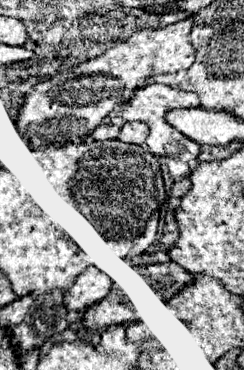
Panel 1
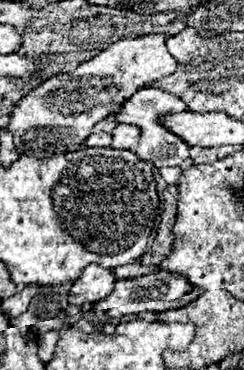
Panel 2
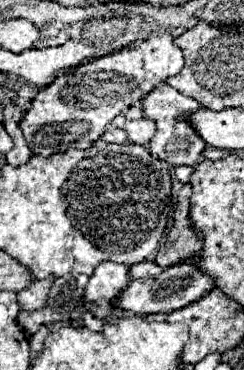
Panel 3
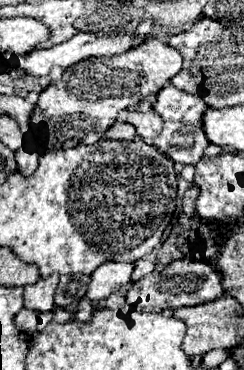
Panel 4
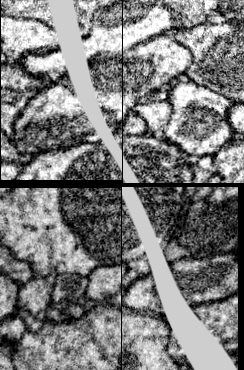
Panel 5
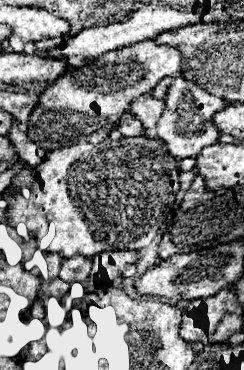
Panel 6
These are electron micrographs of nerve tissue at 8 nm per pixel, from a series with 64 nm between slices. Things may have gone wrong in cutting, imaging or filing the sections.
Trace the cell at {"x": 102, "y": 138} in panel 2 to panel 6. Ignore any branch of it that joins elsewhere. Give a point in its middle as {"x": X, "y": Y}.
{"x": 128, "y": 126}

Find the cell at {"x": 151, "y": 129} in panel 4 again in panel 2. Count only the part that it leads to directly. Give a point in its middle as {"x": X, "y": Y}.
{"x": 123, "y": 138}

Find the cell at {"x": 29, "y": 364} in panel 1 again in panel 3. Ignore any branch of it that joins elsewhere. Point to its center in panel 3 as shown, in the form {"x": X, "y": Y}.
{"x": 36, "y": 343}

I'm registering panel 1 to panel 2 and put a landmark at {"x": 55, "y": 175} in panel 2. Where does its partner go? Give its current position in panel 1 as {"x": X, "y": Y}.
{"x": 72, "y": 164}

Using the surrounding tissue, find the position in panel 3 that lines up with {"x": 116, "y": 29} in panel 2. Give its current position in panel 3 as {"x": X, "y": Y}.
{"x": 125, "y": 27}

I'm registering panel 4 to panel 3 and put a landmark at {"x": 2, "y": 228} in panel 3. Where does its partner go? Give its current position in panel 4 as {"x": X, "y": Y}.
{"x": 7, "y": 232}

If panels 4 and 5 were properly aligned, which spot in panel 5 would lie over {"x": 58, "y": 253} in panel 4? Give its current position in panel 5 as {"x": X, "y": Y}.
{"x": 50, "y": 256}

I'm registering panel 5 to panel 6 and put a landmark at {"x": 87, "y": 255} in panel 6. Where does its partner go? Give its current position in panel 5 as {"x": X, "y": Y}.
{"x": 86, "y": 269}

